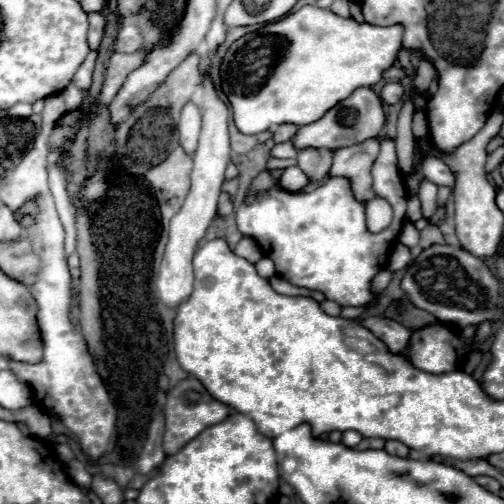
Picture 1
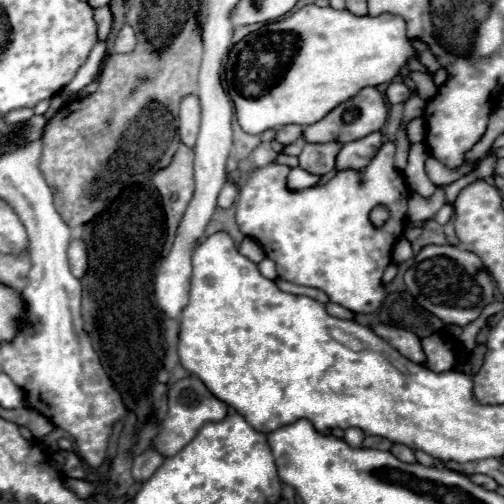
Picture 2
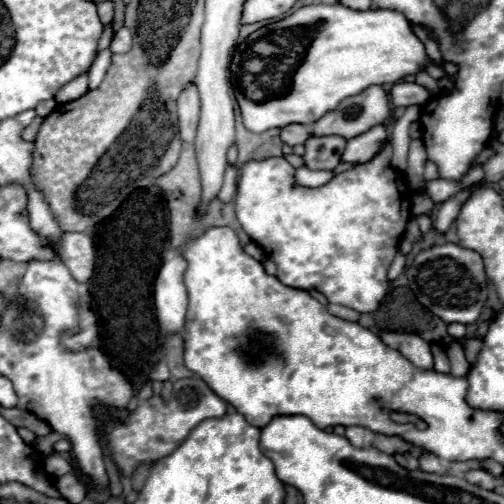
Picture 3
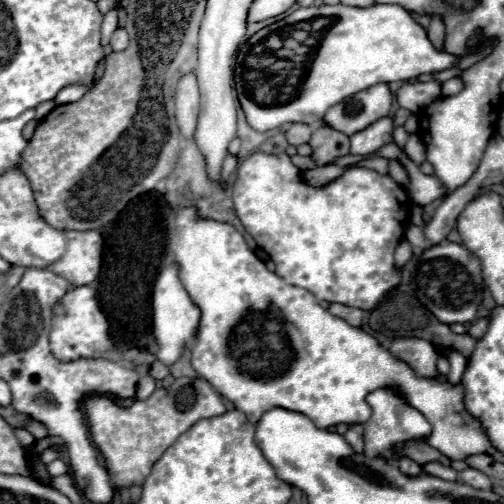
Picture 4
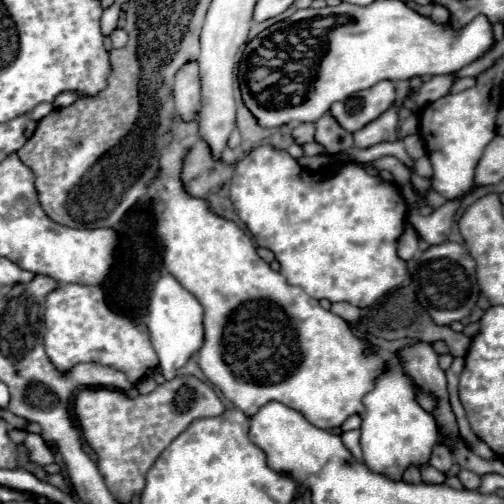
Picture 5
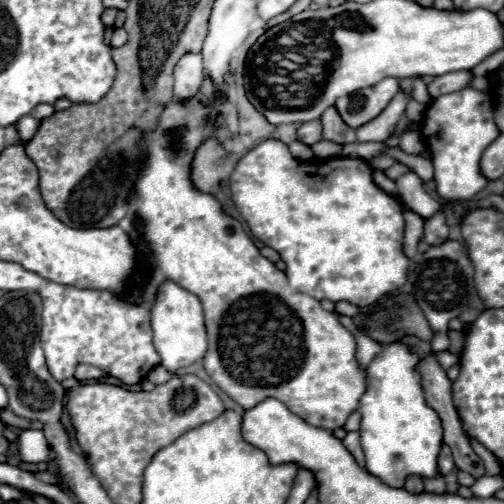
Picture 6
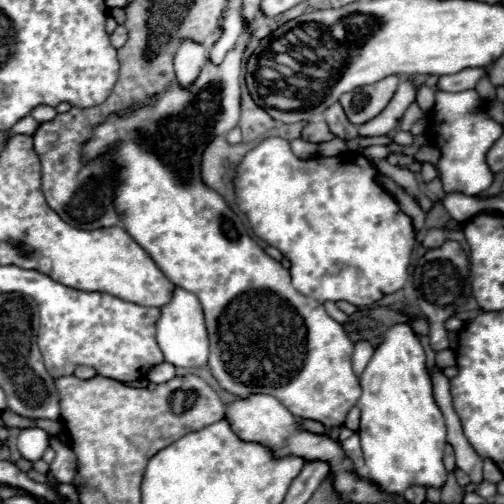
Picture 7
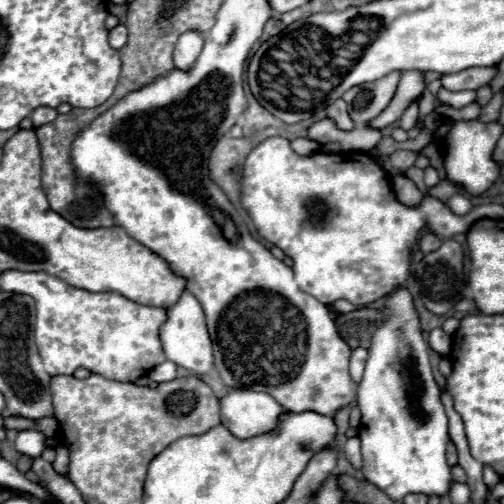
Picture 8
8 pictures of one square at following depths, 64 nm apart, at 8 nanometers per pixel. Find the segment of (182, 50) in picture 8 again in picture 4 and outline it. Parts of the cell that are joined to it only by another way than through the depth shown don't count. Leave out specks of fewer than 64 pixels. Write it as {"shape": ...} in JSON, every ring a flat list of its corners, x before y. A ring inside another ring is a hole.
{"shape":[[194,72,180,76,174,98,176,98,176,120,180,126,180,132,186,138,192,138,196,130,196,118,198,118,198,106,200,106,200,94,198,94]]}

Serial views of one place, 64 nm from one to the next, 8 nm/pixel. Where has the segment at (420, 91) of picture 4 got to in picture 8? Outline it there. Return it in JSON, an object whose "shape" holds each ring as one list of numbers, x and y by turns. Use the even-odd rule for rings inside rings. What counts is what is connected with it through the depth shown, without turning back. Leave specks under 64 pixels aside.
{"shape":[[468,68,464,72,442,76,442,86,448,90,478,90,480,86,488,86,492,78,498,74,498,68]]}

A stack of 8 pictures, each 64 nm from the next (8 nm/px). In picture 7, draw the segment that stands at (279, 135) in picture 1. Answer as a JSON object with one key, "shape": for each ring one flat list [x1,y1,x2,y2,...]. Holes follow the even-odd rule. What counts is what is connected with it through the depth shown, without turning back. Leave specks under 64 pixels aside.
{"shape":[[310,122,304,130,302,130,302,138,308,140,308,142,326,142,326,140,332,140,332,132,328,132,328,124,326,122]]}

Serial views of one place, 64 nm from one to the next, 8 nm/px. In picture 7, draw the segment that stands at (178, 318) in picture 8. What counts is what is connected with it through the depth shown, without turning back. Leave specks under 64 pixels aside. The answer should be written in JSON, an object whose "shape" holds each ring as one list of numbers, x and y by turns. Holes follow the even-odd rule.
{"shape":[[176,288,172,302,162,306,162,316,156,322,156,340,166,362,174,366,204,368,208,364,210,348,208,348,208,334,204,326,204,314,198,298,192,292,184,288]]}

